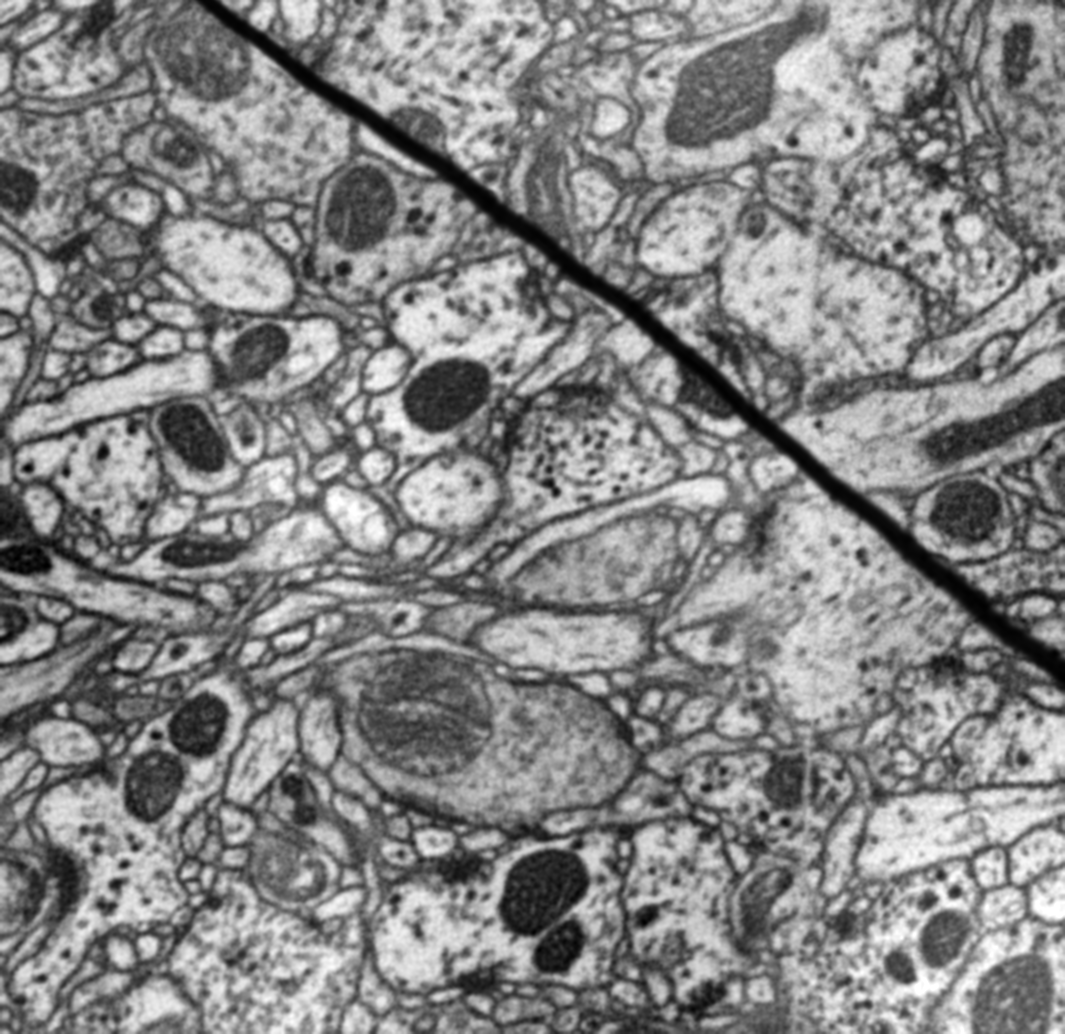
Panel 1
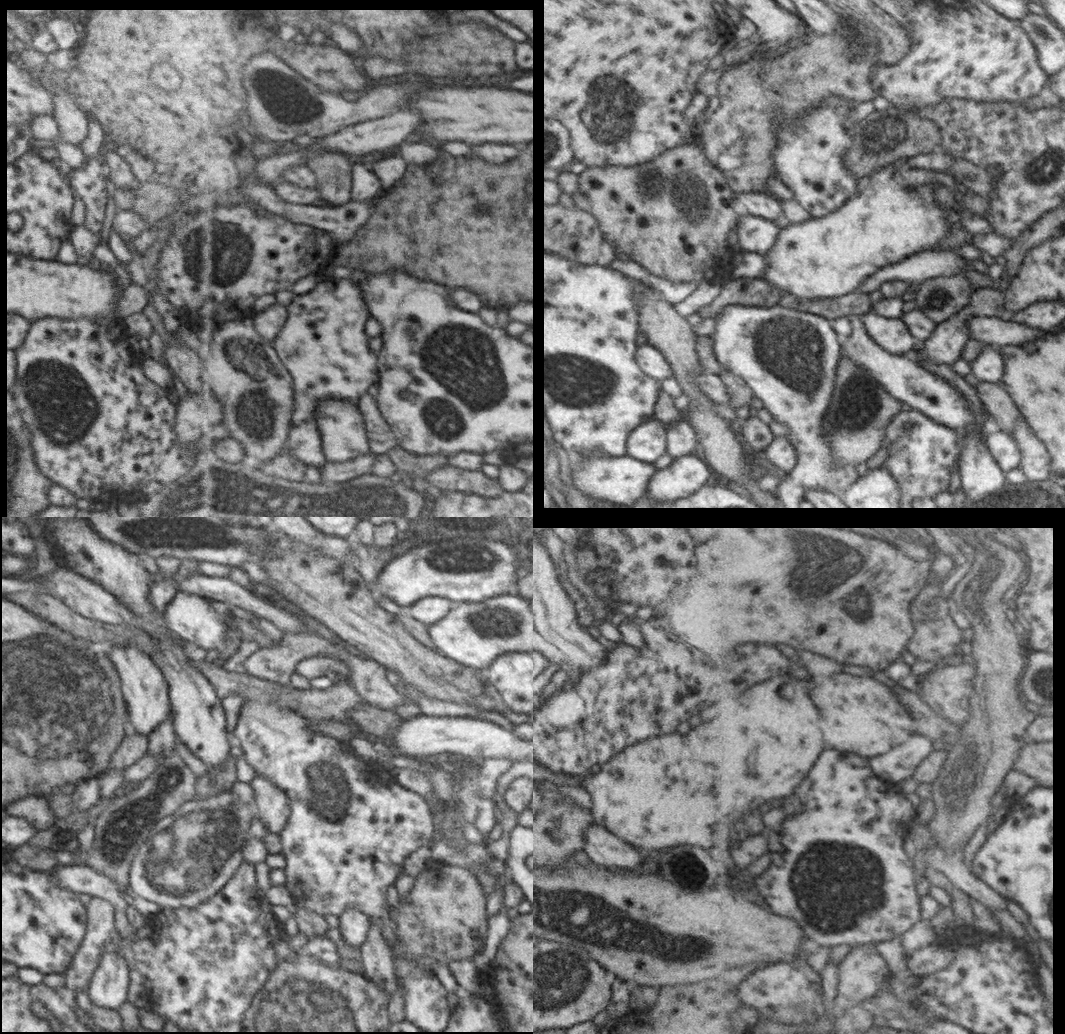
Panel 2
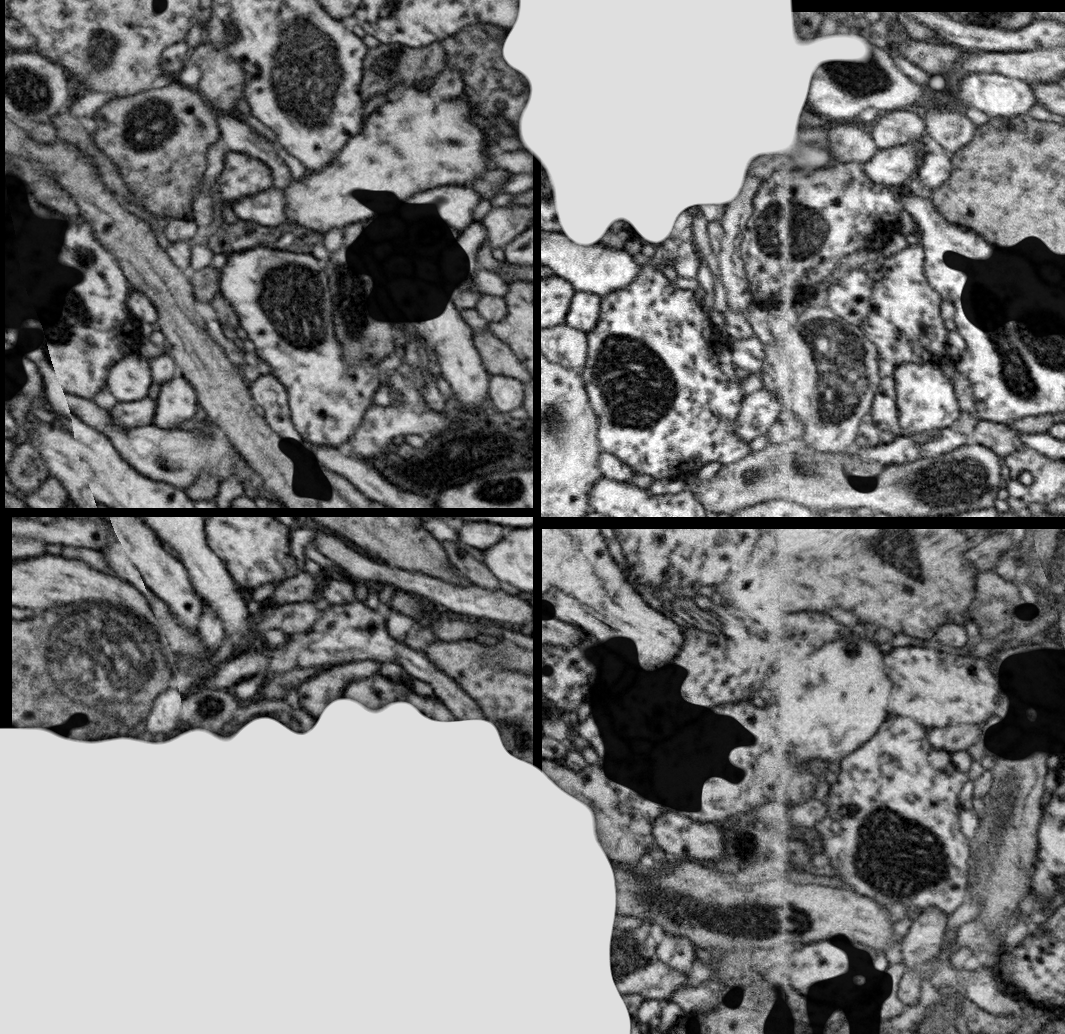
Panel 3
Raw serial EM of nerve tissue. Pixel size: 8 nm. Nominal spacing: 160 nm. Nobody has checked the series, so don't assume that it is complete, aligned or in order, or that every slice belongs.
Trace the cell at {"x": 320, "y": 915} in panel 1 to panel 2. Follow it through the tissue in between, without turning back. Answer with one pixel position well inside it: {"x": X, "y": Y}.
{"x": 81, "y": 878}

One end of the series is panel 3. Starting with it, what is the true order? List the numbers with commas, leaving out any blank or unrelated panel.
3, 2, 1

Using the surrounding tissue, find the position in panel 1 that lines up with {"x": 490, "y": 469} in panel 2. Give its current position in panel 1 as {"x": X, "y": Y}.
{"x": 511, "y": 995}

